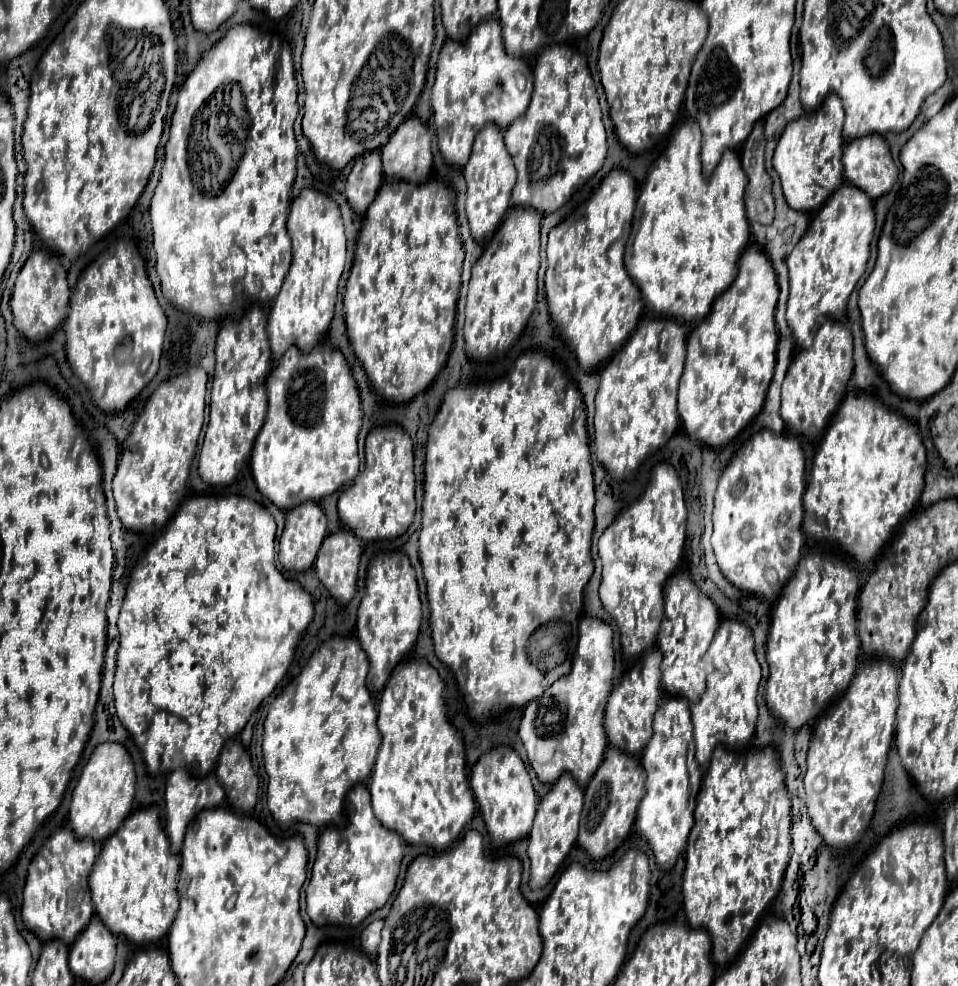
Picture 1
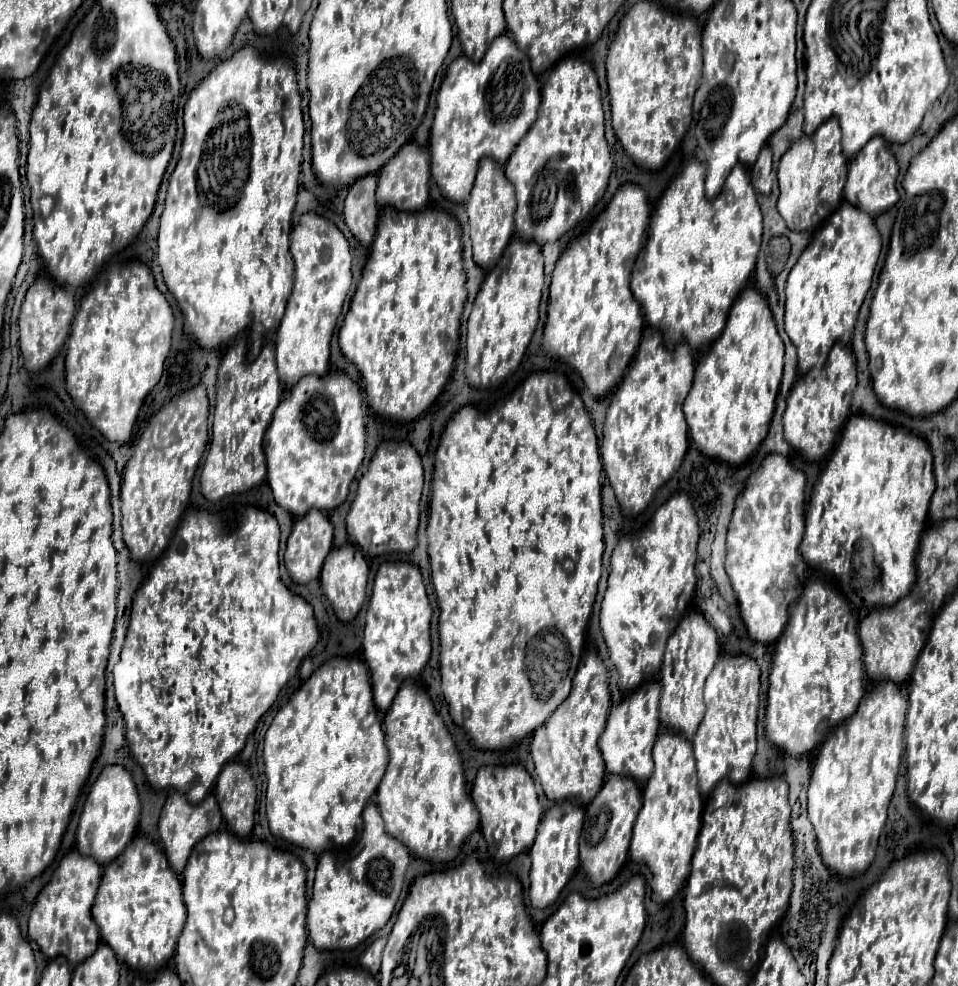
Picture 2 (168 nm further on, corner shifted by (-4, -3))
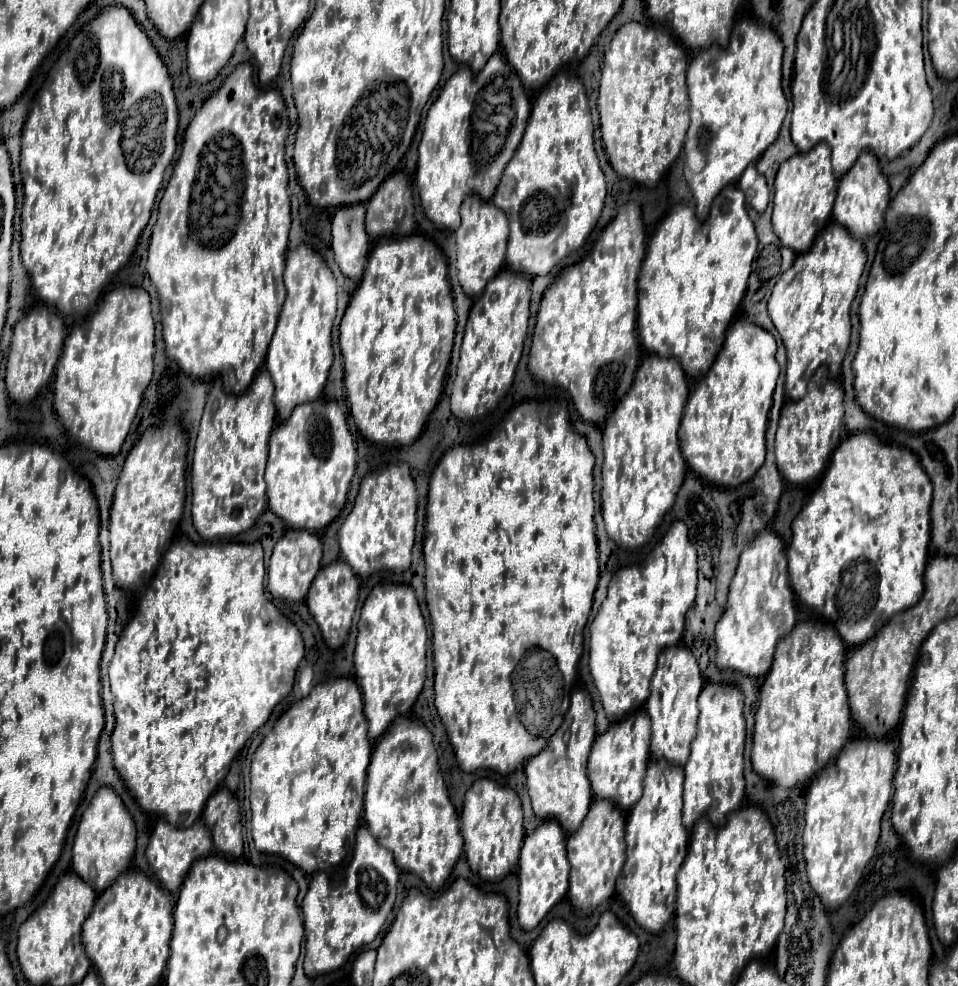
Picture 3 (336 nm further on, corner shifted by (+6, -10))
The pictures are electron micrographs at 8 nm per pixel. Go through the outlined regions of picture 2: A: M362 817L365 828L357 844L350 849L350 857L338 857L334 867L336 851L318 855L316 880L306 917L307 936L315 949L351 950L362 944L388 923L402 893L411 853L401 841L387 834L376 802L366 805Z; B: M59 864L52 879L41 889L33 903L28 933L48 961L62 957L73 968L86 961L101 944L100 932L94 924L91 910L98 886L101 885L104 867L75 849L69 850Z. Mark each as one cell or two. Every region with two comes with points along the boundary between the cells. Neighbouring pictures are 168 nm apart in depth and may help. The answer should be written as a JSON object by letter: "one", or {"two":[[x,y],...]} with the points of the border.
{"A":"one","B":"one"}

